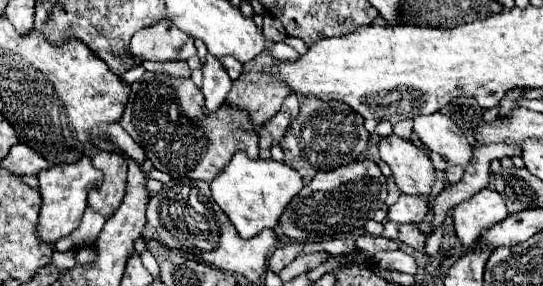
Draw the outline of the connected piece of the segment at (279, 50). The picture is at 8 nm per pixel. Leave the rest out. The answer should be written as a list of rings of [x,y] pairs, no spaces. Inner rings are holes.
[[[277,42],[270,48],[272,57],[279,60],[297,60],[300,55],[292,47],[288,46],[284,42]]]

